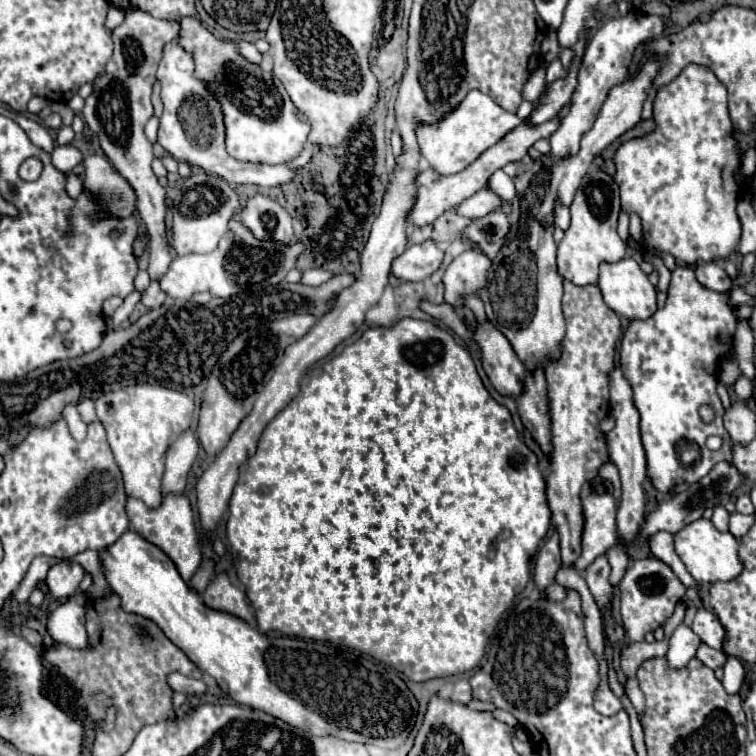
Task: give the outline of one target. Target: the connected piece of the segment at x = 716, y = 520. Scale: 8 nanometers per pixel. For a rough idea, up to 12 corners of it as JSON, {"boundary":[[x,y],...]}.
{"boundary":[[719,505],[713,513],[713,525],[727,531],[729,513]]}

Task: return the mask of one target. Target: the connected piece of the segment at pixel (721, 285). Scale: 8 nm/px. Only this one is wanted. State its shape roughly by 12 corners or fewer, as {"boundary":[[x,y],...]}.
{"boundary":[[721,263],[695,265],[695,275],[703,287],[727,293],[733,281]]}

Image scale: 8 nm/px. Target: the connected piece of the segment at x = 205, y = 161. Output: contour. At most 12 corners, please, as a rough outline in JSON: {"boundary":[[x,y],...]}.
{"boundary":[[169,41],[157,69],[159,143],[235,185],[281,187],[299,171],[233,159],[221,103]]}

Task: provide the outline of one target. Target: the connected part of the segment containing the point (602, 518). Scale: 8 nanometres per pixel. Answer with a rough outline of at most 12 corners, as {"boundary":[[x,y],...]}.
{"boundary":[[595,477],[581,491],[585,571],[617,543],[613,487]]}

